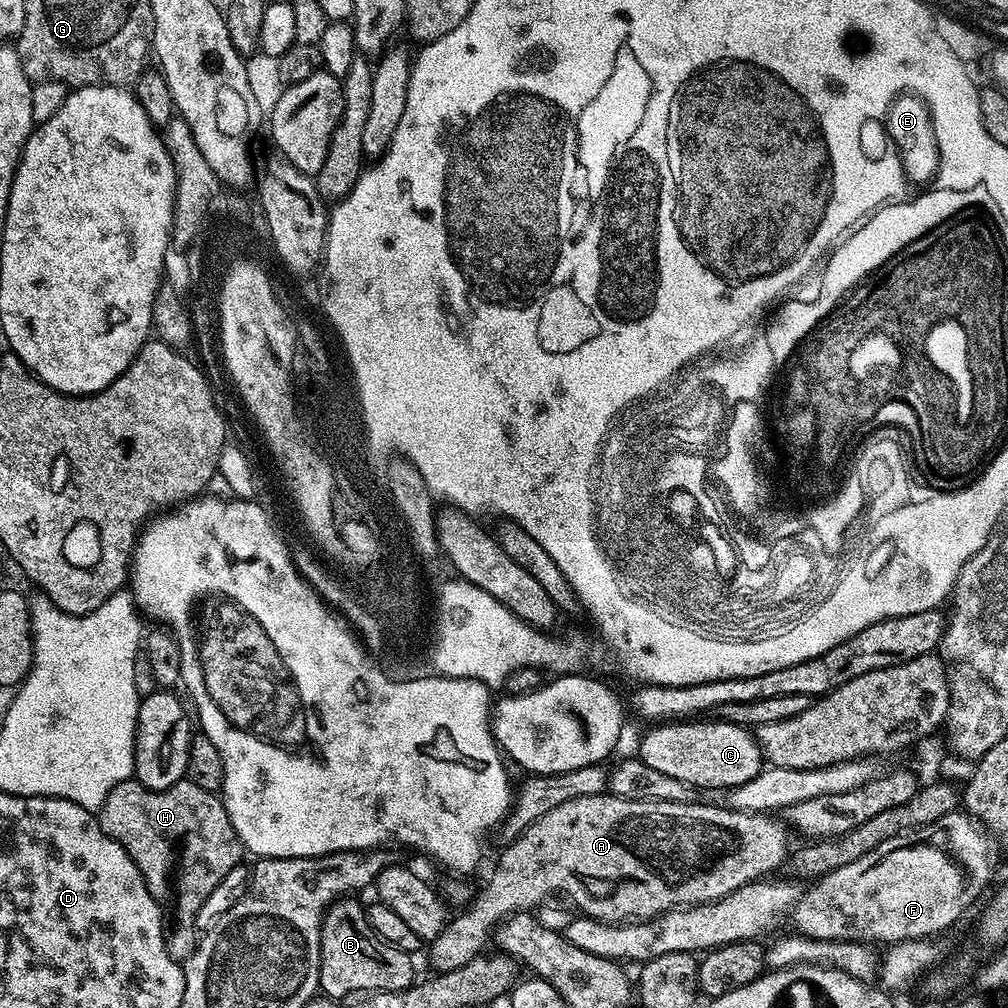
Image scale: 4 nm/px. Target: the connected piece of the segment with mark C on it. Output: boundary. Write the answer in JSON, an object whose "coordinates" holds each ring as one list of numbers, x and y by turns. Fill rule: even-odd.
{"coordinates":[[700,718,695,722,660,722,640,740,639,759,646,762,654,770,662,774,670,774,670,778,678,778,678,782,691,784,697,790,703,788,720,788,727,790,742,786,742,782,750,782,760,773,762,757,760,748,756,745,755,735,749,729,740,727,739,724,730,724,719,718]]}

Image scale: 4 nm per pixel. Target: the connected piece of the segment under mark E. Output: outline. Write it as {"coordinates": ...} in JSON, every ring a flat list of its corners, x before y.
{"coordinates":[[897,89,881,112,878,123,888,140,893,156,899,160,904,182,936,182,940,170,941,151,937,148,937,134,931,103,923,94,911,89]]}

